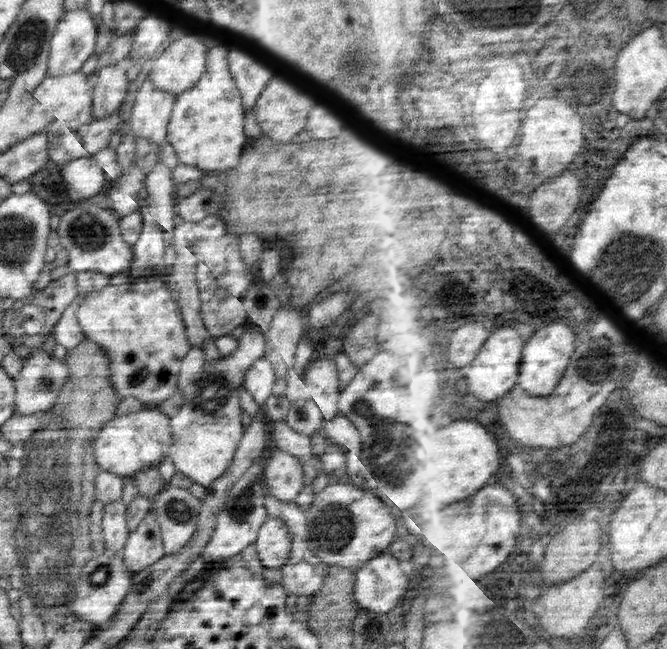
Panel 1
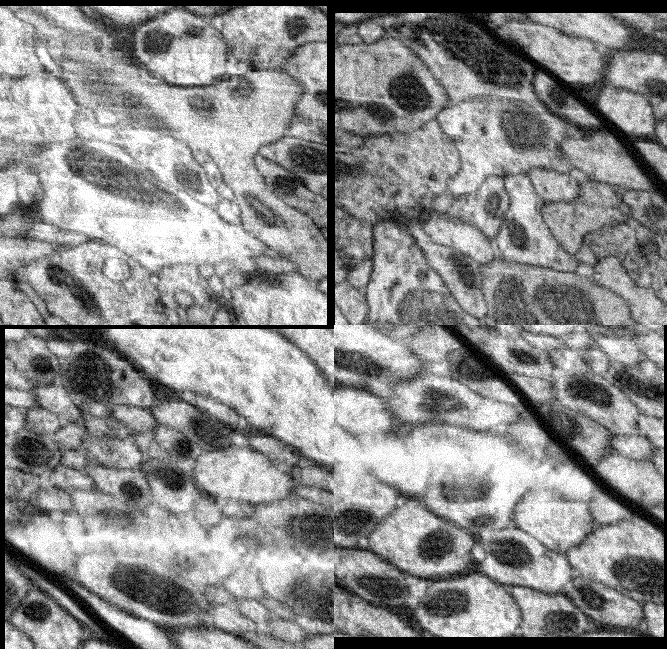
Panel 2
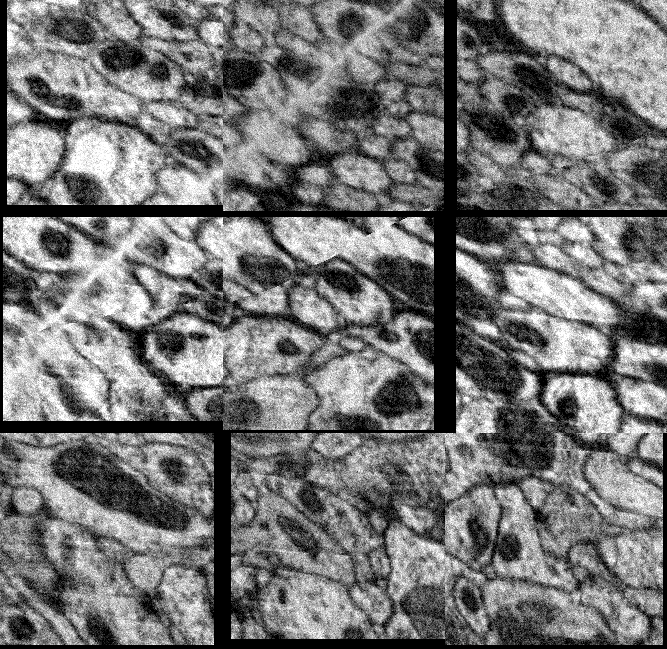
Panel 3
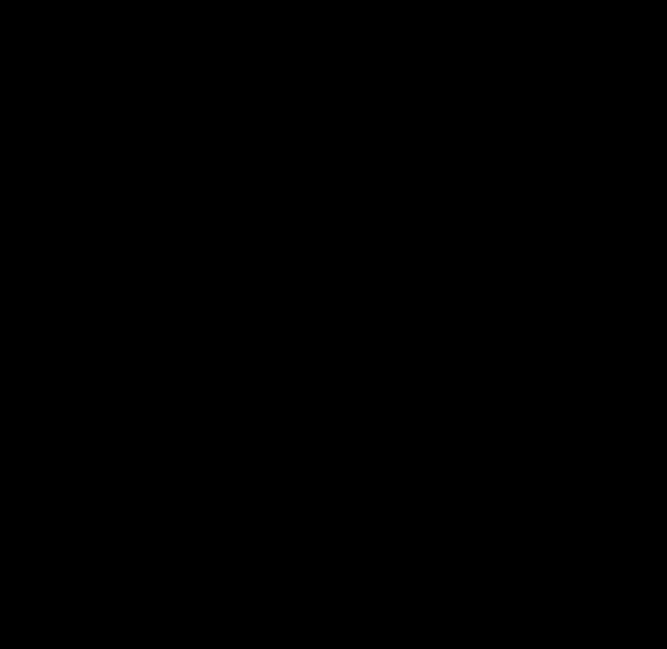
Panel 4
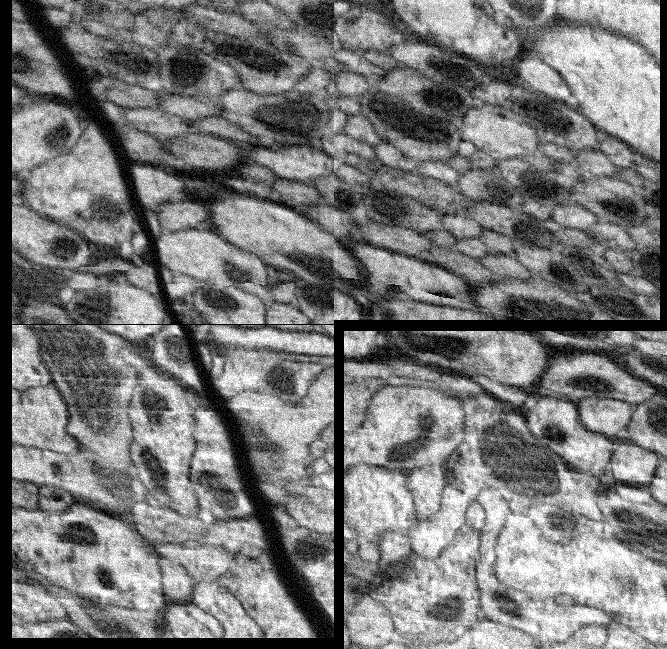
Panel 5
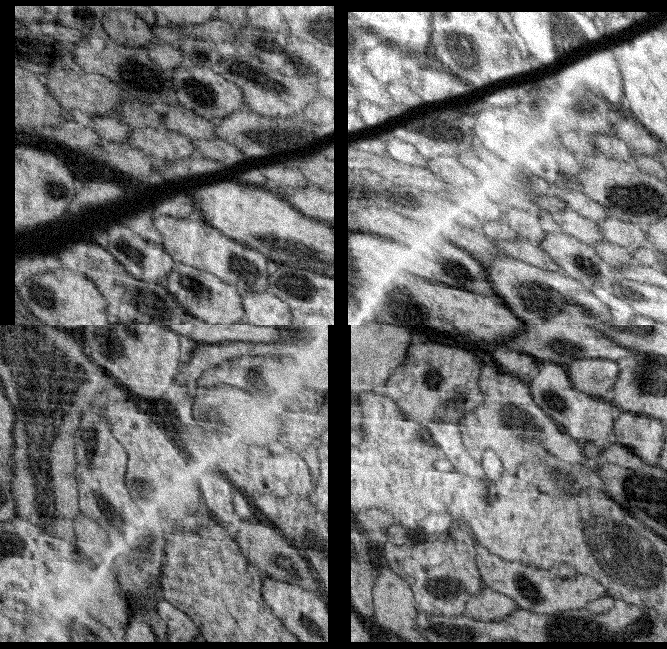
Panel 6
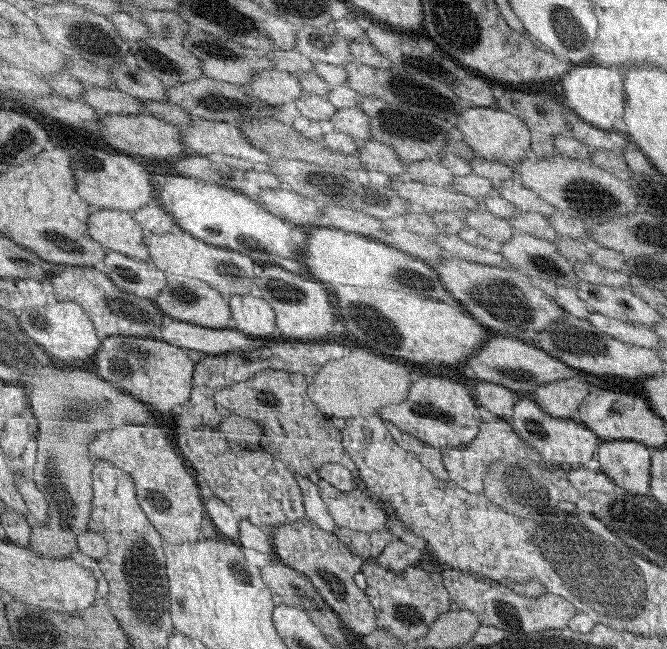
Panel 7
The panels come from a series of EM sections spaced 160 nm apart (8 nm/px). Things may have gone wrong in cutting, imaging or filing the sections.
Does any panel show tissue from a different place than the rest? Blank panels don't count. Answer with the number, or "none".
1

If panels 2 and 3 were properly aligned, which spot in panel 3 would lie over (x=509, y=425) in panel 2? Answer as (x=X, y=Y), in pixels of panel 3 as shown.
(x=167, y=122)

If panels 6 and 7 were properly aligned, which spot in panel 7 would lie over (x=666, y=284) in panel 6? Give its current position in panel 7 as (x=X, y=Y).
(x=648, y=289)

